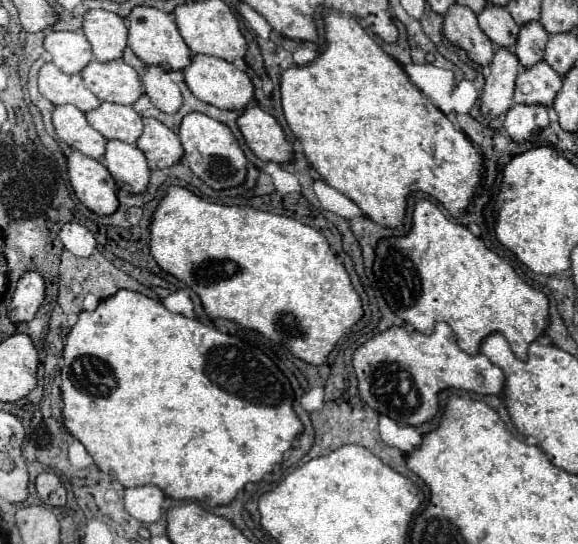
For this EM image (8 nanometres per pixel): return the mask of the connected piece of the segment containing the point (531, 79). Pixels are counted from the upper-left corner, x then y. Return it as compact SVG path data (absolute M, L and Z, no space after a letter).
M539 61L535 67L517 75L515 103L551 107L559 89L561 77L545 61Z

